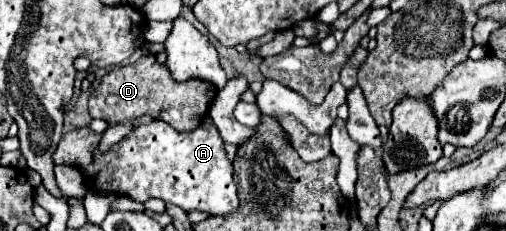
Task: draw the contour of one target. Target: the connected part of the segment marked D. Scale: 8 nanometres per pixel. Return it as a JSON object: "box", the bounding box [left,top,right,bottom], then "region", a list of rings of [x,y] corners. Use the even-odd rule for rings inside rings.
{"box":[88,56,218,130],"region":[[[142,56],[134,64],[110,70],[102,78],[100,86],[90,94],[88,110],[92,118],[102,118],[108,122],[108,126],[116,126],[124,120],[134,120],[148,114],[152,118],[166,120],[176,130],[196,130],[196,126],[200,126],[202,118],[208,114],[216,92],[218,90],[210,82],[176,82],[172,80],[168,68],[164,64],[158,64],[154,56]]]}

